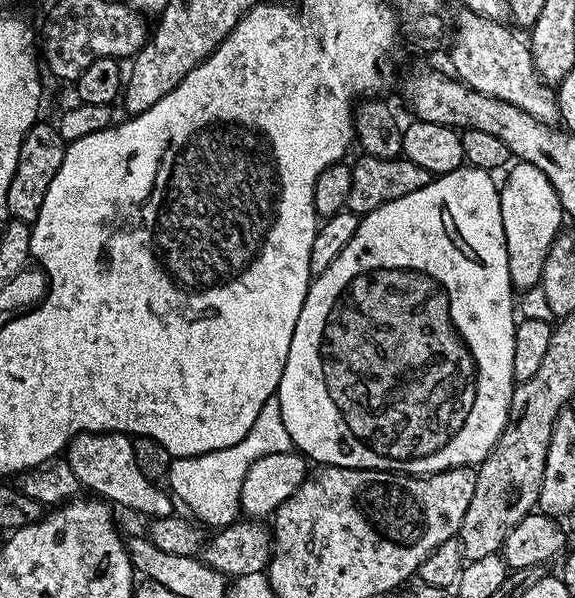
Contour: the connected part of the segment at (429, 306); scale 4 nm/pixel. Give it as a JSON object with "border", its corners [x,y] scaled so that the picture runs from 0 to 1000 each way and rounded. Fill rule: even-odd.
{"border":[[[802,279],[769,294],[757,294],[743,309],[730,313],[730,319],[717,319],[717,326],[703,326],[696,333],[682,333],[682,339],[668,339],[668,346],[654,346],[654,353],[635,358],[619,380],[619,393],[612,393],[612,406],[584,426],[584,440],[570,446],[555,463],[544,465],[539,483],[532,488],[529,513],[522,513],[522,533],[515,533],[515,554],[508,554],[508,580],[501,580],[501,600],[494,607],[494,627],[487,627],[483,656],[480,659],[487,674],[487,694],[494,694],[494,714],[501,714],[501,727],[508,734],[511,751],[541,773],[555,771],[555,779],[583,778],[600,784],[666,784],[671,791],[697,791],[723,798],[744,798],[750,791],[779,788],[781,784],[807,784],[830,781],[838,776],[849,759],[859,751],[859,742],[880,712],[887,692],[887,676],[894,659],[894,622],[890,620],[890,587],[894,585],[894,497],[897,485],[885,467],[883,420],[878,416],[877,375],[871,373],[868,304],[859,304],[850,288],[843,283]]]}

